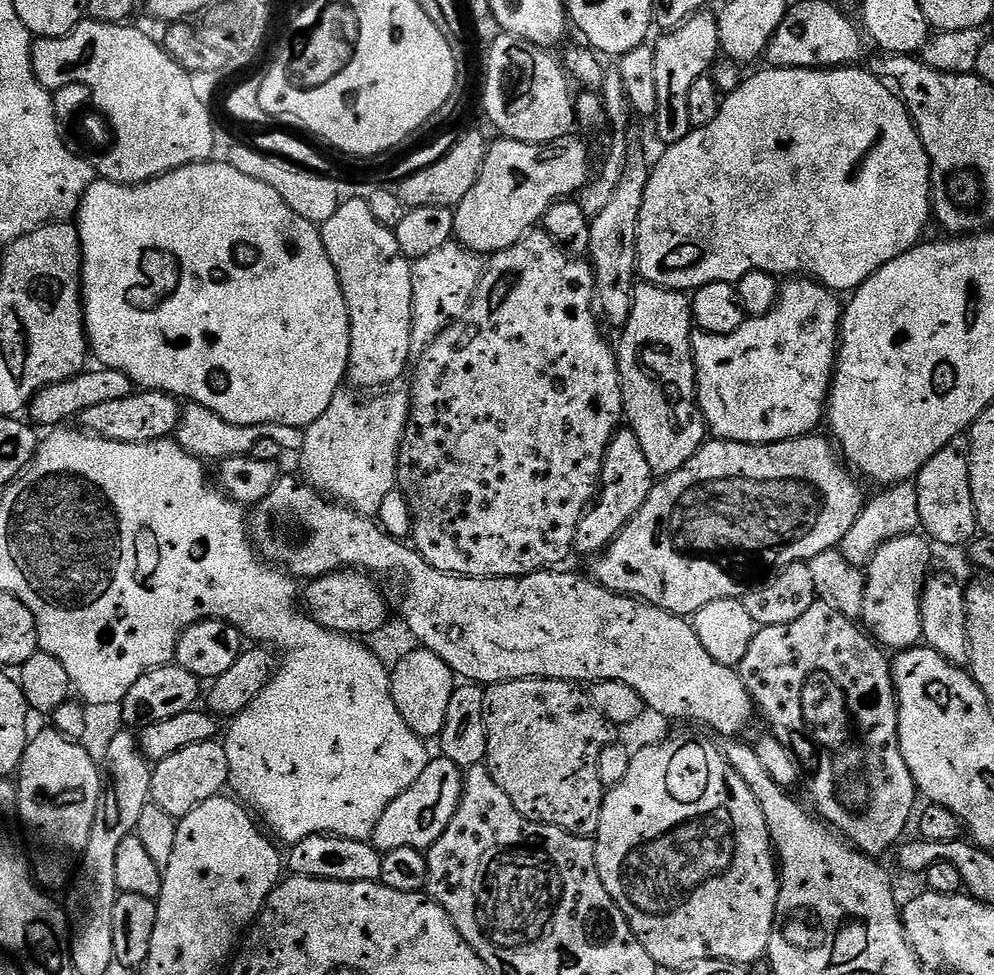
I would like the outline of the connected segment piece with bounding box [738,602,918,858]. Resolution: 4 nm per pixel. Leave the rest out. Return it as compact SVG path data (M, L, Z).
M818 602L810 606L810 610L806 610L806 614L802 614L802 618L797 618L795 622L790 622L786 626L760 628L756 637L750 642L750 650L746 650L746 658L742 658L742 662L738 665L742 682L752 696L752 703L756 705L759 715L761 717L764 715L772 724L770 725L772 735L778 738L778 742L785 744L797 760L801 762L816 760L816 769L808 780L808 796L816 803L815 811L820 819L835 829L849 844L859 848L864 855L873 858L880 858L887 848L895 849L901 843L900 835L907 830L911 820L913 823L914 813L918 808L916 783L910 774L910 766L906 766L906 758L902 758L902 746L898 738L900 704L896 700L896 687L892 681L892 665L889 657L884 656L887 656L885 649L881 648L853 617L834 610L834 606Z

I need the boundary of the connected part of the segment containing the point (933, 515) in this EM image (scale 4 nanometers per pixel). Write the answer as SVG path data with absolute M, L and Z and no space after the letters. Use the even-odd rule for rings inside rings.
M967 435L946 442L914 478L918 490L918 518L923 535L929 541L937 540L948 548L959 544L971 545L977 539L978 525L974 510L974 494L970 494L970 442Z

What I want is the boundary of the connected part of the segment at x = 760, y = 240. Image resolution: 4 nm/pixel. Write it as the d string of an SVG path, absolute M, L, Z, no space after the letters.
M768 66L768 67L765 67L765 69L766 69L766 70L765 70L765 72L756 72L756 73L754 73L754 74L753 74L753 76L752 76L752 77L750 77L750 78L749 78L749 80L748 80L748 77L747 77L747 79L745 79L745 80L744 80L744 81L743 81L743 82L741 82L741 84L739 84L739 85L738 85L738 86L737 86L737 89L736 89L736 90L734 90L734 91L733 91L733 92L731 92L731 93L729 93L729 94L728 94L728 95L725 95L725 96L724 96L724 97L723 97L723 100L722 100L722 103L721 103L721 106L720 106L720 109L719 109L719 110L718 110L718 118L714 118L714 122L710 122L710 123L709 123L709 124L707 124L707 125L706 125L706 126L702 126L702 127L701 127L701 128L693 128L693 129L692 129L692 131L691 131L691 132L689 132L689 133L688 133L688 136L687 136L687 137L686 137L686 138L682 138L682 142L678 142L678 143L677 143L677 144L670 144L670 145L667 145L667 147L665 147L665 148L664 148L664 149L663 149L663 151L664 151L664 153L662 153L662 154L661 154L661 156L660 156L660 161L658 161L658 162L657 162L657 164L655 164L655 163L653 163L653 164L652 164L652 165L651 165L651 168L650 168L650 169L651 169L651 172L650 172L650 174L649 174L649 176L648 176L648 185L647 185L647 186L646 186L646 188L645 188L645 198L644 198L644 201L643 201L643 202L642 202L642 208L641 208L641 216L640 216L640 217L639 217L639 218L638 218L638 234L637 234L637 264L636 264L636 267L637 267L637 269L638 269L638 276L639 276L639 279L640 279L640 280L641 280L641 281L648 281L648 282L649 282L649 283L651 283L651 284L653 284L653 285L654 285L654 286L656 286L656 287L658 287L658 288L669 288L669 290L671 290L671 291L678 291L678 292L683 292L683 293L685 293L685 294L691 294L691 293L693 293L693 292L695 292L695 291L696 291L696 289L698 289L698 288L701 288L701 287L702 287L702 286L706 286L706 285L707 285L707 284L713 284L713 283L714 283L714 282L722 282L722 283L723 283L723 284L730 284L730 285L735 285L735 283L736 283L736 281L738 281L738 280L741 280L741 279L742 279L742 278L746 278L746 274L750 274L750 273L751 273L751 272L768 272L768 273L770 273L770 275L772 275L772 276L774 276L774 277L777 277L777 278L796 278L796 277L800 277L800 278L811 278L811 279L814 279L814 280L818 280L818 281L820 281L820 283L821 283L821 284L825 284L825 286L827 286L827 288L829 288L829 289L830 289L830 291L832 291L832 292L834 292L834 293L837 293L837 294L851 294L851 293L853 293L853 292L855 292L855 291L856 291L856 289L857 289L857 288L861 288L861 286L863 286L863 285L864 285L864 283L865 283L865 282L867 282L867 281L868 281L868 279L869 279L869 278L871 278L871 276L873 276L873 275L874 275L874 274L875 274L875 273L876 273L876 272L877 272L877 271L878 271L878 270L882 270L882 266L886 266L886 265L887 265L887 264L889 264L889 263L890 263L890 262L894 262L894 261L895 261L895 260L896 260L896 259L897 259L897 258L898 258L898 257L899 257L899 256L901 256L901 255L902 255L902 254L906 254L906 253L907 253L907 252L909 252L909 251L910 251L910 250L911 250L911 248L914 248L914 247L916 247L916 245L917 245L917 244L919 244L919 243L921 243L921 240L922 240L922 237L923 237L923 236L920 236L920 235L922 235L922 234L923 234L923 232L924 232L924 227L926 227L926 226L927 226L927 224L928 224L928 220L929 220L929 224L930 224L930 217L931 217L931 216L932 216L932 163L931 163L931 162L930 162L930 158L929 158L929 157L928 157L928 155L927 155L927 154L926 154L926 146L922 146L922 138L921 138L921 137L920 137L920 135L919 135L919 134L918 134L918 130L917 130L917 129L916 129L916 124L915 124L915 122L914 122L914 121L912 121L912 116L911 116L911 114L909 114L909 113L908 113L908 107L907 107L907 106L906 106L906 105L904 105L904 101L903 101L903 100L901 100L901 99L900 99L900 97L899 97L899 95L897 95L897 93L896 93L896 92L895 92L895 91L893 91L893 89L892 89L892 88L891 88L891 87L889 87L889 85L888 85L888 84L887 84L887 83L885 83L885 81L884 81L884 80L883 80L883 79L881 79L881 77L878 77L878 76L875 76L875 75L874 75L874 74L873 74L873 73L872 73L872 72L871 72L871 70L869 70L869 69L868 69L868 68L867 68L867 67L864 67L864 68L860 68L860 67L861 67L861 66L845 66L845 67L832 67L832 68L810 68L810 69L798 69L798 68L775 68L775 67L771 67L771 66Z

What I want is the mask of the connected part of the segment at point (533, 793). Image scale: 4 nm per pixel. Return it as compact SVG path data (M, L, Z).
M507 680L505 684L489 684L484 688L484 717L488 735L488 759L486 761L488 773L492 775L494 782L498 782L498 786L502 786L506 798L510 798L510 802L514 802L514 810L518 810L518 814L522 814L522 818L527 820L533 820L539 824L549 824L575 836L595 837L598 822L602 818L606 791L602 786L602 778L598 778L598 758L604 747L617 739L617 729L609 720L602 718L602 714L598 714L598 710L594 710L587 691L570 680Z

